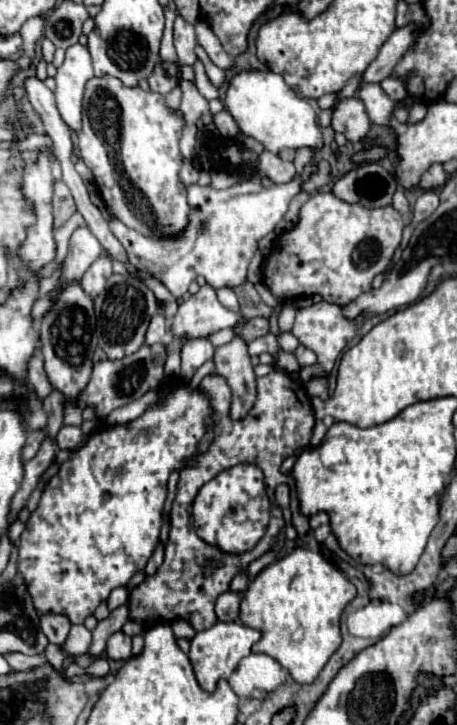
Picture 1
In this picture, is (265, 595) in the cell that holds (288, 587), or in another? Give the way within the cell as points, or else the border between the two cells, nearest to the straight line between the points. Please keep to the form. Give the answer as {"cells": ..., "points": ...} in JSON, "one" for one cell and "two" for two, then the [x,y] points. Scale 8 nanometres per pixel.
{"cells":"one","points":[[276,591]]}

